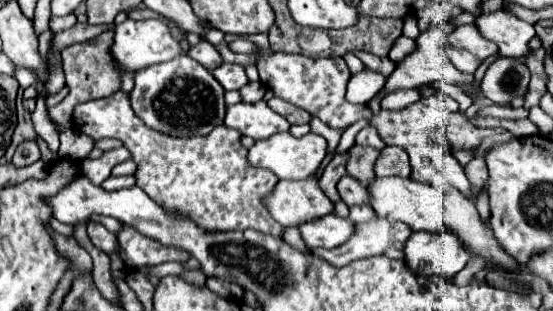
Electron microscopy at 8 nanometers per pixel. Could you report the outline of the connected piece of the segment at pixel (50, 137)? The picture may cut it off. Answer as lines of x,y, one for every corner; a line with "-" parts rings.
37,94
37,108
33,112
33,124
35,124
35,132
49,144
51,152
59,150
59,132
55,128
55,124
51,122
49,114
47,114
46,99
43,94

